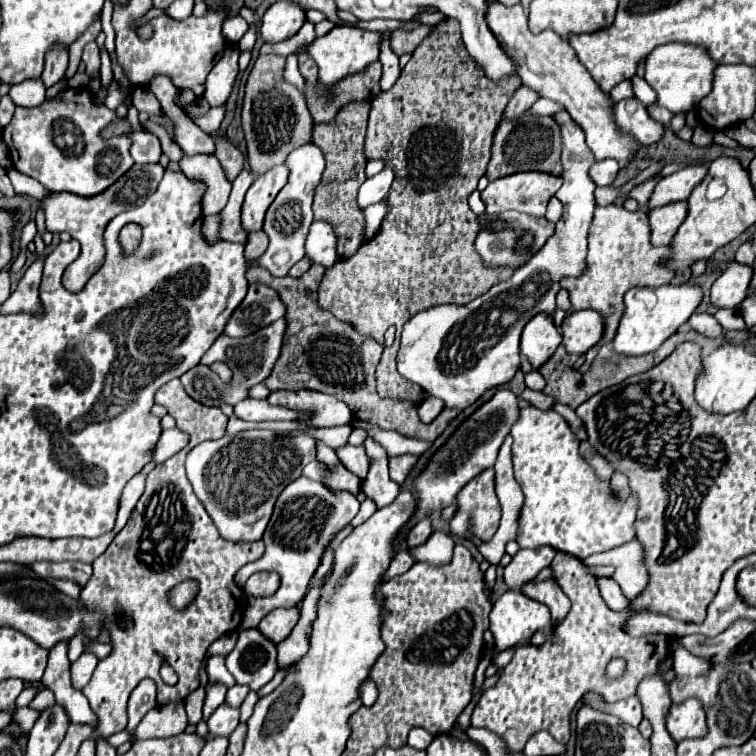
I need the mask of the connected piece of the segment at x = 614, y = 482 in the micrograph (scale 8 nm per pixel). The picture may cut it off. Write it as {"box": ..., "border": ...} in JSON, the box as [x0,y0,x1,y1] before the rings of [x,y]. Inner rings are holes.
{"box":[610,472,631,499],"border":[[[614,472],[610,483],[613,494],[616,497],[619,497],[619,494],[621,499],[626,499],[629,496],[631,490],[626,475],[620,472]]]}

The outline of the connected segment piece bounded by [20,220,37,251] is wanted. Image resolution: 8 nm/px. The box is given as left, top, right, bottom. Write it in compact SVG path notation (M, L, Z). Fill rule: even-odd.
M31 220L29 221L28 225L25 225L22 229L21 239L20 239L20 245L22 250L25 251L27 249L27 245L33 241L35 233L37 233L35 221Z

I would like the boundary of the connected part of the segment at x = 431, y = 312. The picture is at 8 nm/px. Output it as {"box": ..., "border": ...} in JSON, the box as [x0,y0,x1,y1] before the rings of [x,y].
{"box":[398,110,596,410],"border":[[[566,110],[556,112],[556,124],[562,134],[562,188],[556,198],[564,204],[564,214],[556,222],[556,234],[544,244],[540,254],[532,256],[528,264],[518,268],[508,282],[492,286],[476,300],[454,306],[442,304],[418,312],[402,332],[398,350],[398,372],[420,384],[430,396],[444,400],[446,408],[464,410],[478,400],[488,388],[496,388],[516,374],[520,366],[520,334],[526,322],[538,312],[556,310],[556,292],[562,276],[582,274],[586,262],[586,238],[592,224],[596,198],[596,184],[588,174],[596,164],[586,146],[584,130],[572,122]]]}

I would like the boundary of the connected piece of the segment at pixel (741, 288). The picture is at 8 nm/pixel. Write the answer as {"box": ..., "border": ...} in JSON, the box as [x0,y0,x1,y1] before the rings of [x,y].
{"box":[712,262,752,308],"border":[[[730,262],[728,268],[712,284],[712,304],[718,308],[736,308],[748,294],[748,282],[752,282],[752,266]]]}

